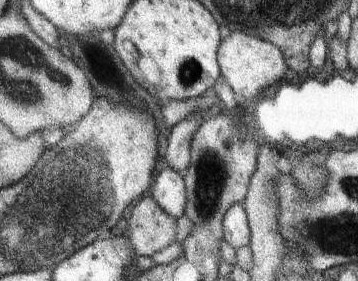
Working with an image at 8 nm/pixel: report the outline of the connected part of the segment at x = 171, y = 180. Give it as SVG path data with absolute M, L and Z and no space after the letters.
M164 163L157 172L152 197L169 215L173 215L178 220L187 213L189 205L187 191L189 189L185 175L179 169L173 169L173 165Z

